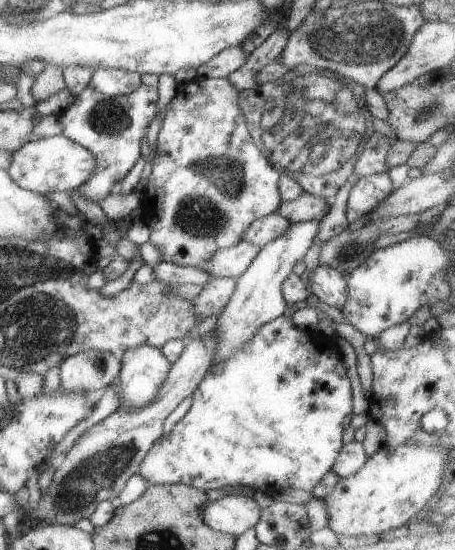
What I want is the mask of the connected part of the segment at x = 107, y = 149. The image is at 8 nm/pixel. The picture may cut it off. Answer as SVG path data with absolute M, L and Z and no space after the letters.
M90 84L73 96L73 103L59 119L64 125L64 137L79 143L95 157L93 176L80 184L76 191L87 200L99 203L111 194L116 182L121 182L141 156L141 142L147 124L151 123L157 104L157 88L147 85L137 87L128 95L106 95L95 90Z

